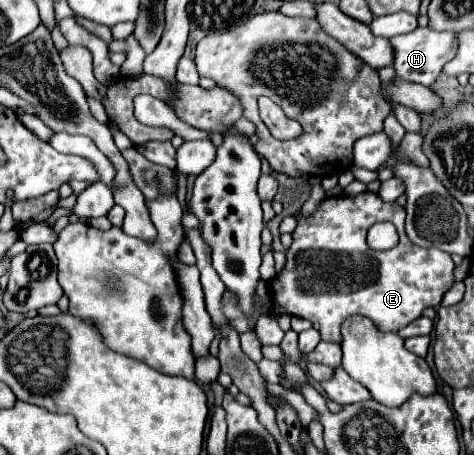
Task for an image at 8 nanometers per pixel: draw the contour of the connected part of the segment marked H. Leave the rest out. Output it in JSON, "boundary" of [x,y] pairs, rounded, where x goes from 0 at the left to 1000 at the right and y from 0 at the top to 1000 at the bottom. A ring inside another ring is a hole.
{"boundary":[[[880,59],[867,77],[825,81],[821,95],[833,116],[829,147],[833,147],[838,165],[850,178],[867,178],[867,182],[914,187],[922,178],[935,143],[960,125],[960,73],[951,73],[951,68],[926,73],[926,68],[909,68],[905,59]]]}

